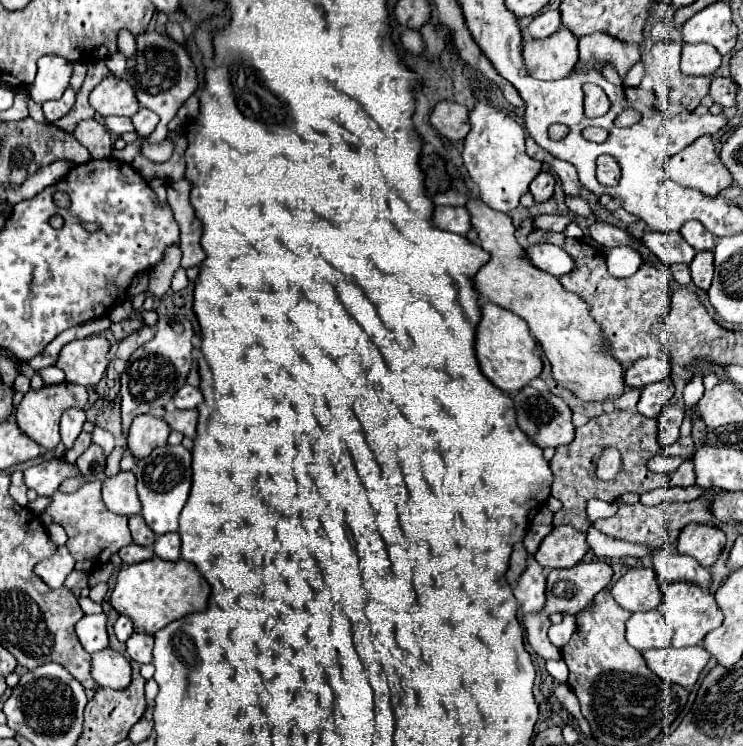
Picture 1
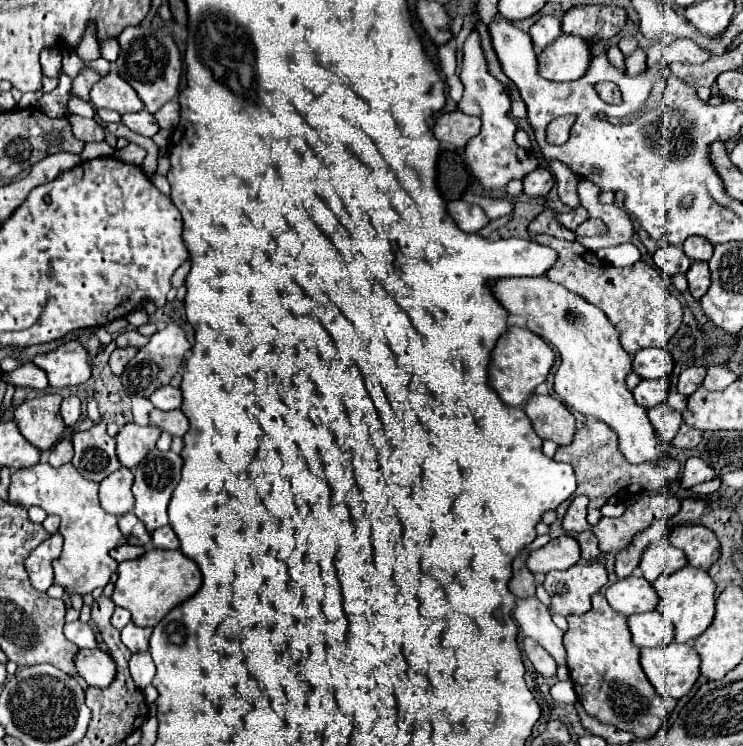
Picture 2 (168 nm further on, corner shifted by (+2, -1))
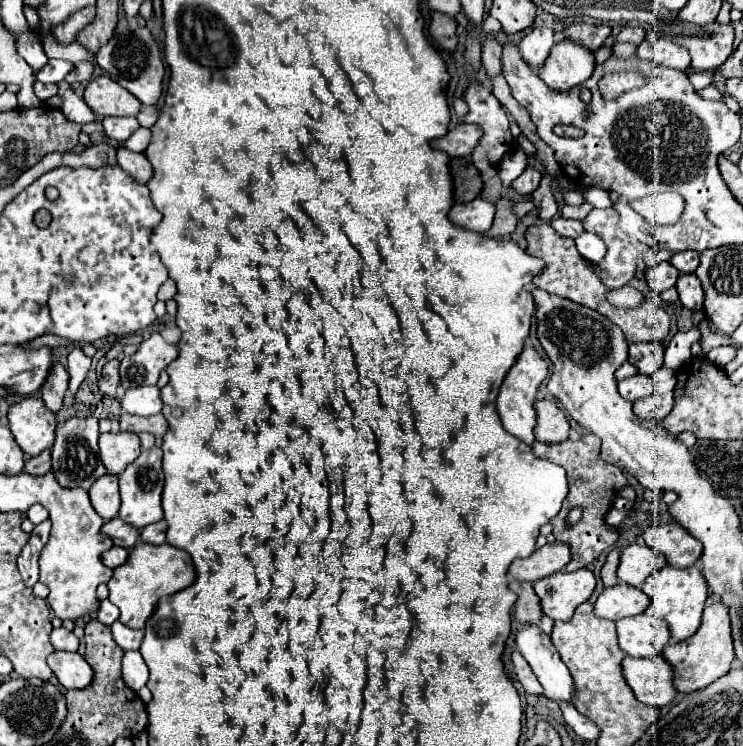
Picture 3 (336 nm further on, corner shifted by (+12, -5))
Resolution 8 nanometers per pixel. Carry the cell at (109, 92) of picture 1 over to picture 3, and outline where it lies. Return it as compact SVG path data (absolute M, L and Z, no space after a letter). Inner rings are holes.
M100 75L98 79L92 79L84 91L84 101L88 107L106 117L126 117L126 115L138 115L142 103L124 87L120 87L116 81L112 81L108 75Z

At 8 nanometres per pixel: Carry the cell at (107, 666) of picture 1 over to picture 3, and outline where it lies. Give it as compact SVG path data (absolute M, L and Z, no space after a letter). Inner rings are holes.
M54 651L48 657L48 667L64 689L84 689L92 681L92 669L78 653Z

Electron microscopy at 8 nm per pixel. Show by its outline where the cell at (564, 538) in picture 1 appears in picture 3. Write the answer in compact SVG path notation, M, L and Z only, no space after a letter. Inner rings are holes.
M548 543L540 549L536 549L530 557L526 559L516 559L508 573L516 579L516 581L538 581L542 577L548 577L560 569L566 567L566 563L570 561L570 547L564 543Z

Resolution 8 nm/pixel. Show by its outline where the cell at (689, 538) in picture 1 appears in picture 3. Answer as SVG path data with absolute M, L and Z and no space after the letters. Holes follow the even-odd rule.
M650 525L644 531L644 541L655 554L666 557L668 565L684 569L700 559L700 541L694 539L682 525Z

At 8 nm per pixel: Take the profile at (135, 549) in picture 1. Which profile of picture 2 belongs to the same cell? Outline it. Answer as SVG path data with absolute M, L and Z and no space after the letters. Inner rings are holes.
M120 545L114 551L110 551L110 555L120 563L120 561L128 561L128 559L138 559L146 549L144 547L136 547L136 545Z

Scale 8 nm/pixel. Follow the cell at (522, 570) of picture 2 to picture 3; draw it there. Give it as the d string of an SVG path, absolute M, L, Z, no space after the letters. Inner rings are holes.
M510 583L510 589L518 595L518 601L514 605L514 617L520 625L538 625L542 619L542 607L540 599L532 589L532 583Z

